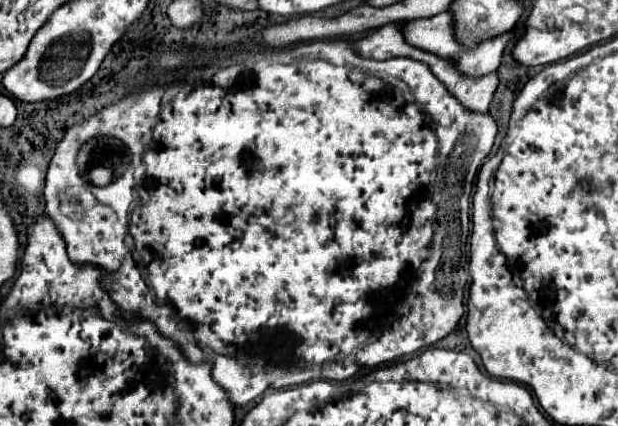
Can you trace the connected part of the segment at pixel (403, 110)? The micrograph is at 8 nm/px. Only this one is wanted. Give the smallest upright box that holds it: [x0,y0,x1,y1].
[45,40,497,406]

